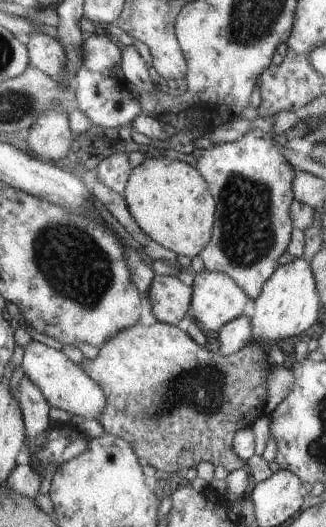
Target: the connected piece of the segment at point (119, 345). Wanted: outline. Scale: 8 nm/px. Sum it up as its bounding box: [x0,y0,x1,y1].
[83,321,269,473]

